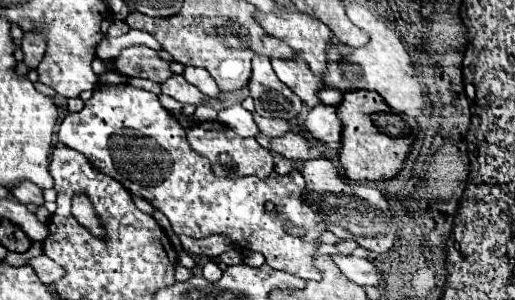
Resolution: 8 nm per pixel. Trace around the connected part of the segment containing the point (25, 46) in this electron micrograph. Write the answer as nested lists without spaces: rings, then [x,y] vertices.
[[[25,33],[23,41],[21,41],[21,51],[23,51],[23,63],[27,67],[35,69],[39,65],[39,61],[43,59],[45,39],[37,33]]]

